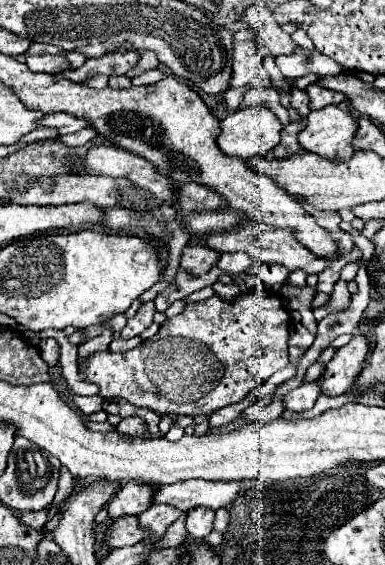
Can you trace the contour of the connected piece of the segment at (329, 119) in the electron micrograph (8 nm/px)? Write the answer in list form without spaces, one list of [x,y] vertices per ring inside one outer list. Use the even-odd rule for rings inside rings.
[[[326,106],[322,110],[312,110],[308,114],[306,128],[298,134],[298,144],[306,152],[318,154],[322,158],[344,160],[344,158],[350,158],[354,154],[354,146],[352,146],[354,134],[356,134],[356,118],[350,112],[340,110],[338,106]]]

